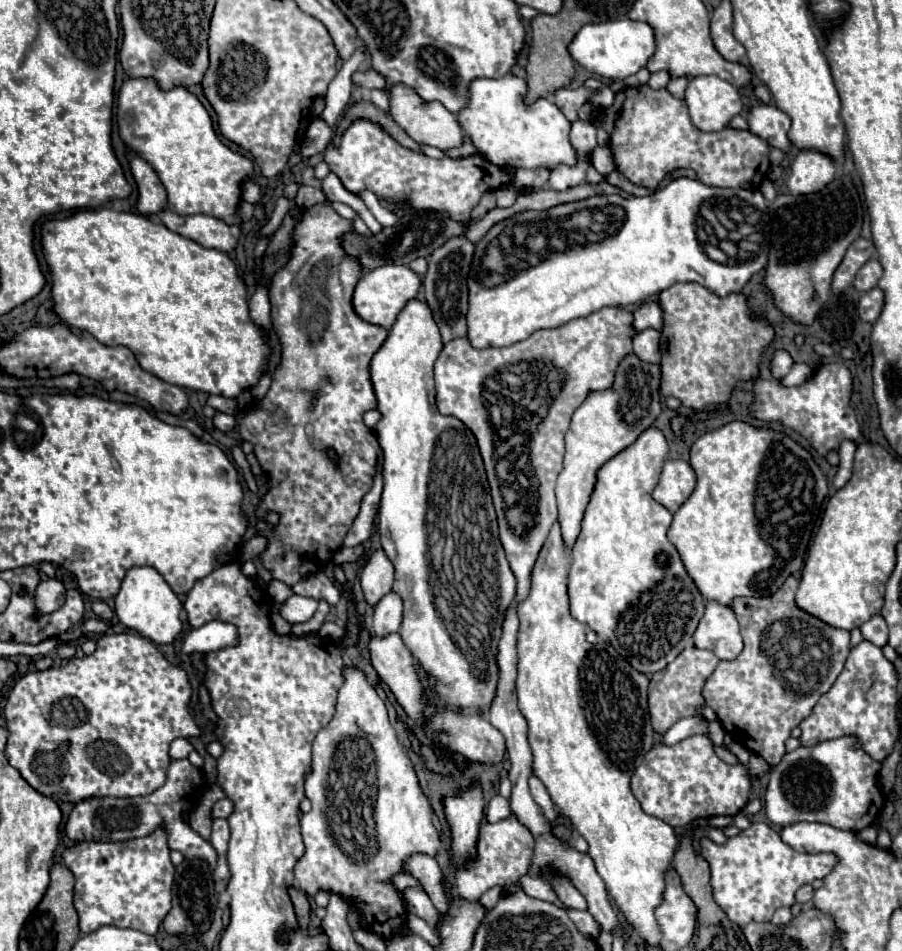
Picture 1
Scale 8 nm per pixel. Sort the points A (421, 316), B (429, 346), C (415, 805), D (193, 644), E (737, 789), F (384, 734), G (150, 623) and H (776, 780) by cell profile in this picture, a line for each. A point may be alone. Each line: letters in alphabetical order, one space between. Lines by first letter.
A B
C F
D
E
G
H

